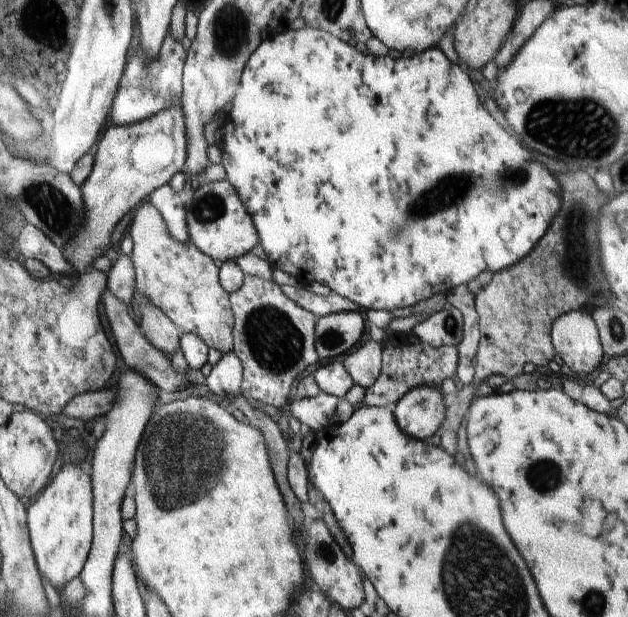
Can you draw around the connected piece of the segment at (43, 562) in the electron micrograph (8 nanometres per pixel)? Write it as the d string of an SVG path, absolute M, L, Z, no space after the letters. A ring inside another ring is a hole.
M67 463L62 466L52 483L44 488L40 497L27 510L27 526L31 548L35 562L40 572L58 591L64 589L74 577L78 577L86 563L93 540L93 487L88 467L77 463Z

